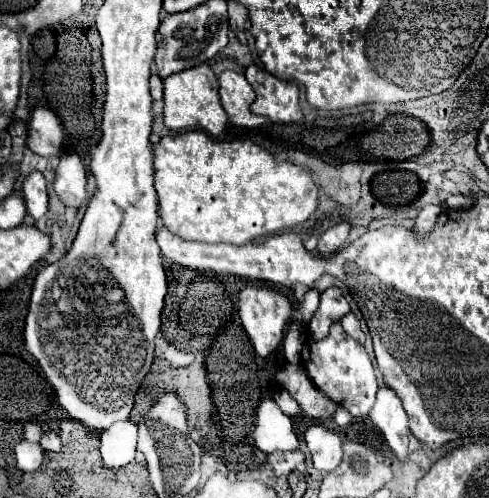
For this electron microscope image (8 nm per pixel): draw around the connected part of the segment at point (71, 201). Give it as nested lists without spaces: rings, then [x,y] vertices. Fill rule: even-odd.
[[[63,154],[55,174],[55,192],[65,202],[65,206],[79,208],[87,198],[87,170],[77,154]]]

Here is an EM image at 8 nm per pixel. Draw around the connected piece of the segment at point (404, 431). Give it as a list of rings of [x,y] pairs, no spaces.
[[[381,388],[369,416],[373,424],[383,432],[387,446],[393,446],[393,454],[399,458],[399,462],[405,462],[409,456],[409,426],[399,396],[391,388]]]

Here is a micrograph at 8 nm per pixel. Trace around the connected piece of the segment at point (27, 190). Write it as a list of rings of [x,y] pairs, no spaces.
[[[31,172],[23,182],[23,194],[27,204],[27,214],[39,220],[47,212],[47,186],[41,172]]]

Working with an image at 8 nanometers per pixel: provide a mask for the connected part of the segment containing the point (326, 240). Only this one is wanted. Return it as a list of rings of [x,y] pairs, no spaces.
[[[341,222],[341,224],[329,228],[329,230],[319,238],[317,252],[323,254],[323,256],[331,256],[333,252],[337,252],[341,246],[347,244],[349,230],[351,230],[351,226],[349,226],[347,222]]]

